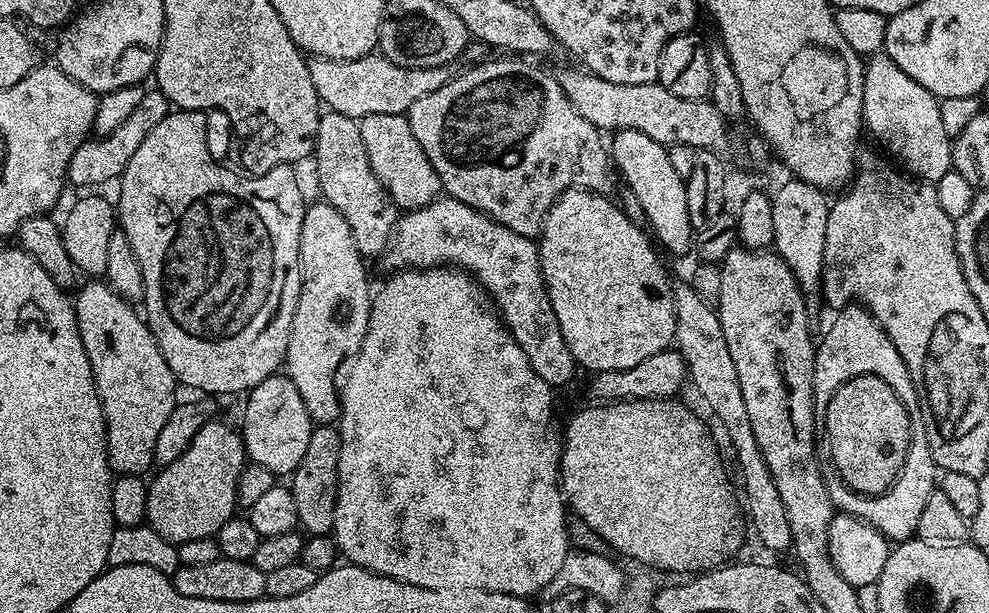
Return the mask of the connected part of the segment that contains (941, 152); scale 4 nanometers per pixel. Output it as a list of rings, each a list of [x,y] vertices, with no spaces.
[[[883,52],[872,54],[865,63],[863,88],[864,121],[867,131],[871,131],[892,154],[909,175],[921,178],[927,183],[936,183],[944,174],[951,171],[951,137],[944,130],[940,117],[939,99],[926,90],[921,83],[914,81],[901,70],[896,62]]]

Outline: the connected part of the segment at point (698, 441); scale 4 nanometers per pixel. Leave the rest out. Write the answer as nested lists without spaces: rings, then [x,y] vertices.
[[[629,398],[615,402],[600,402],[597,408],[584,408],[568,424],[568,429],[562,432],[562,453],[560,456],[560,478],[562,492],[566,497],[566,504],[572,508],[579,519],[586,522],[586,526],[593,528],[595,532],[617,553],[629,556],[648,568],[656,568],[656,572],[662,574],[667,568],[705,568],[724,552],[724,540],[728,540],[732,529],[732,516],[736,516],[736,508],[732,508],[732,496],[728,496],[728,484],[724,484],[724,474],[727,471],[725,462],[719,460],[720,452],[708,433],[708,428],[687,408],[679,404],[676,398],[653,398],[650,400],[637,400]]]

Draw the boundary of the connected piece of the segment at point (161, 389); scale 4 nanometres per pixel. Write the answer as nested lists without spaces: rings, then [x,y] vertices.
[[[88,282],[82,288],[79,289],[80,294],[74,298],[76,321],[82,346],[86,346],[86,358],[90,358],[96,393],[104,411],[104,426],[108,429],[108,466],[113,473],[122,476],[144,476],[156,459],[158,434],[162,434],[166,418],[170,418],[170,414],[176,409],[178,381],[162,350],[156,345],[156,339],[152,337],[145,317],[131,303],[125,302],[104,282]]]

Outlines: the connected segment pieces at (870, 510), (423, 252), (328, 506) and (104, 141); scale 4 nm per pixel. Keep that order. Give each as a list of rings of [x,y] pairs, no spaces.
[[[852,306],[841,311],[840,316],[828,328],[824,337],[819,337],[812,357],[812,413],[814,414],[814,426],[818,430],[824,430],[826,426],[827,404],[833,398],[840,384],[846,383],[852,376],[864,373],[875,373],[882,379],[884,372],[900,372],[900,392],[897,398],[906,408],[909,415],[911,434],[909,438],[908,453],[905,456],[904,468],[888,491],[865,498],[862,495],[852,494],[848,497],[840,493],[842,481],[835,471],[824,472],[824,486],[828,491],[828,497],[833,509],[841,513],[854,516],[856,519],[876,529],[885,540],[889,542],[903,542],[916,536],[918,518],[922,515],[922,509],[926,506],[926,498],[937,491],[938,469],[930,442],[926,438],[924,419],[920,409],[920,399],[916,393],[914,382],[910,378],[910,370],[906,370],[906,362],[902,362],[902,354],[894,350],[894,342],[880,328],[880,324],[860,306]]]
[[[440,194],[423,206],[405,211],[396,220],[387,256],[394,266],[393,269],[396,270],[436,270],[441,266],[455,266],[457,269],[465,268],[466,271],[473,272],[480,279],[481,286],[492,295],[497,308],[495,311],[503,327],[513,342],[526,354],[538,378],[552,385],[553,389],[560,390],[560,387],[570,383],[572,375],[578,372],[577,362],[566,346],[566,338],[562,338],[562,330],[550,306],[548,291],[540,273],[540,254],[537,245],[529,237],[493,218],[487,211],[473,207],[462,200],[455,200],[453,196]]]
[[[322,424],[313,427],[310,434],[310,446],[306,446],[306,454],[302,454],[302,462],[298,462],[298,466],[290,473],[290,487],[294,494],[294,506],[298,506],[299,527],[308,536],[327,536],[332,532],[334,510],[336,509],[339,457],[339,427]]]
[[[159,90],[145,91],[144,97],[138,102],[130,118],[126,118],[126,122],[119,124],[109,136],[85,142],[78,150],[74,150],[68,163],[67,177],[84,180],[88,184],[104,184],[107,180],[115,181],[123,176],[130,158],[134,158],[134,150],[142,146],[146,134],[150,134],[150,130],[154,130],[154,126],[158,126],[158,122],[162,122],[162,118],[166,118],[169,111],[170,105],[163,93]]]

